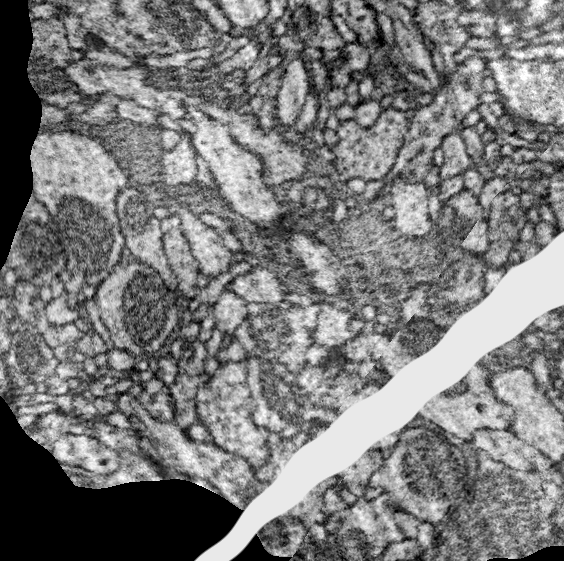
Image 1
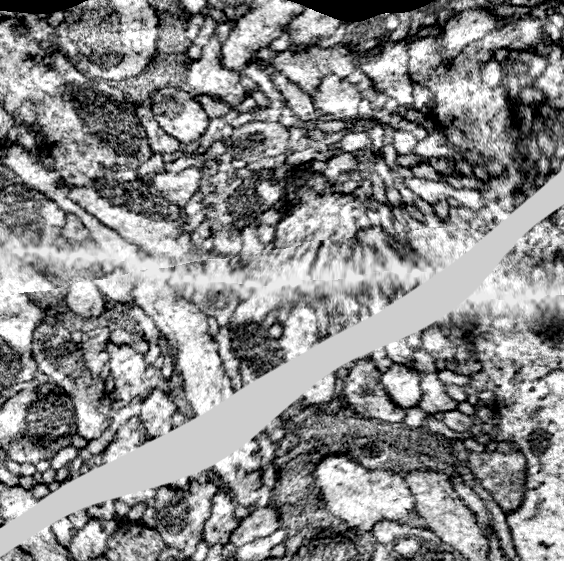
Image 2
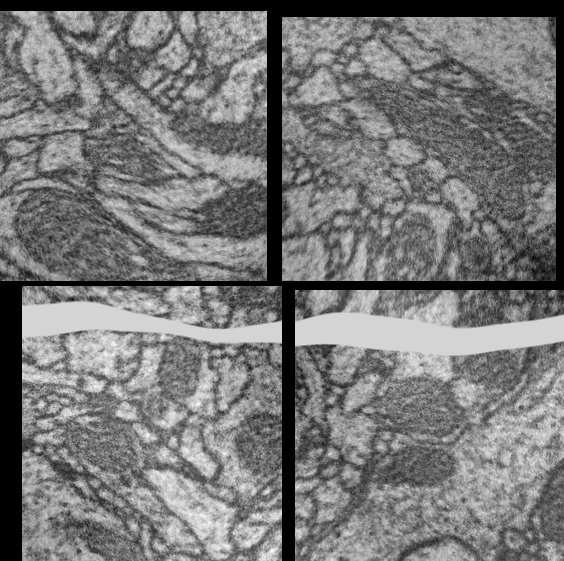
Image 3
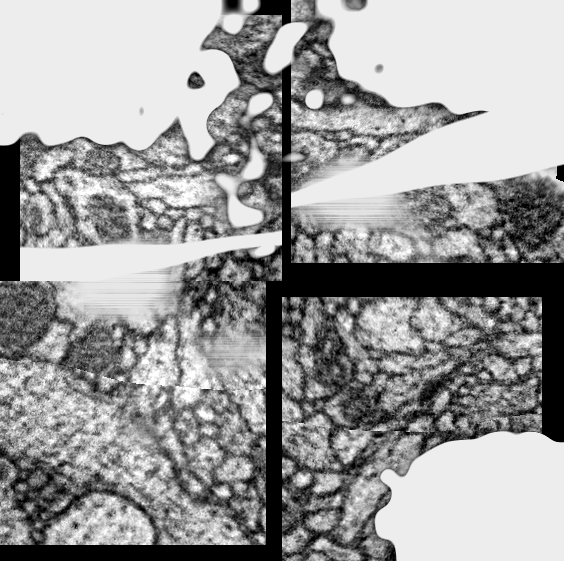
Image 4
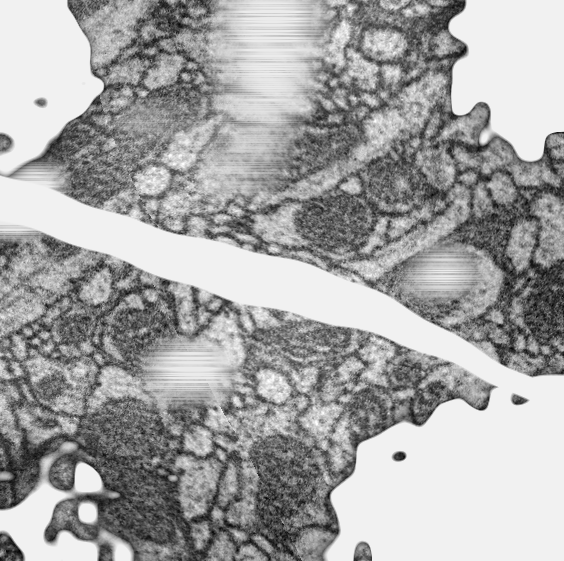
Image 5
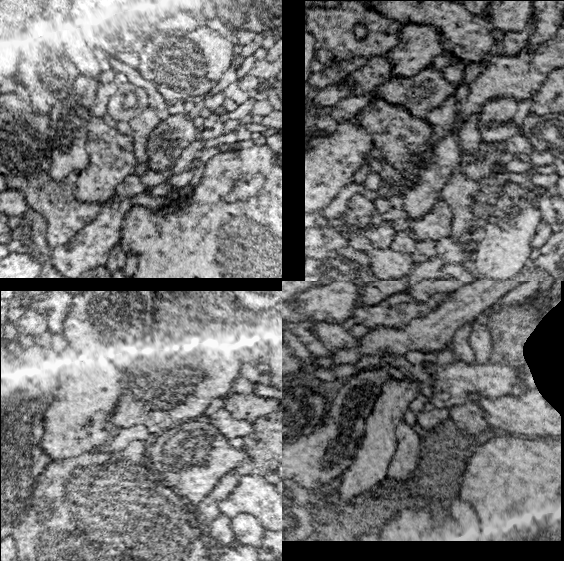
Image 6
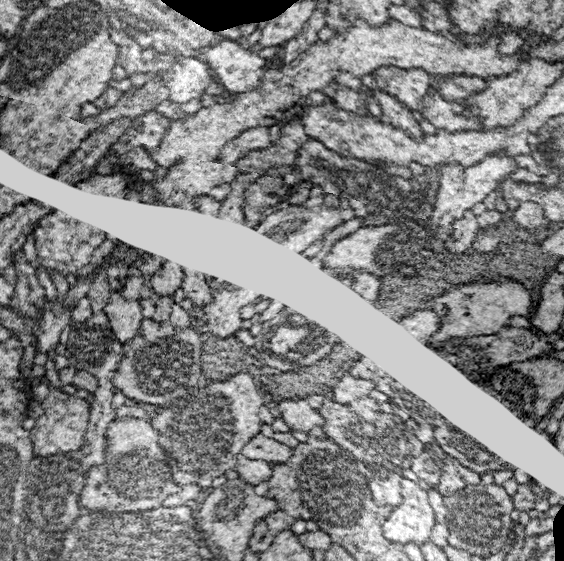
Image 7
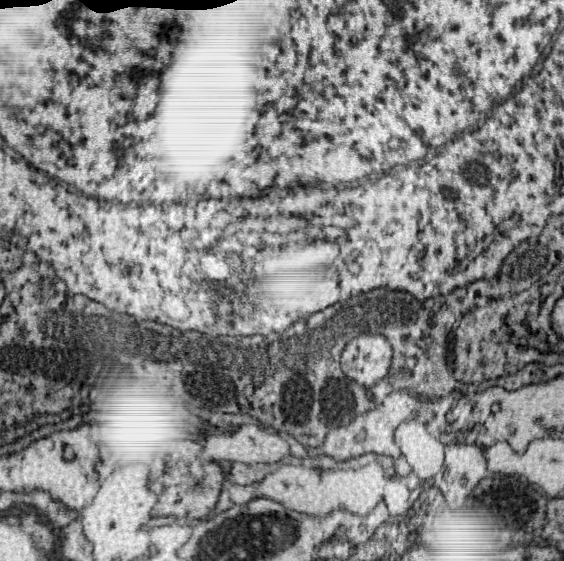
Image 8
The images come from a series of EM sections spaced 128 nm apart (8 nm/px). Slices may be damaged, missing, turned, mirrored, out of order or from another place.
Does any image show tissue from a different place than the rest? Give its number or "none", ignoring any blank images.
8

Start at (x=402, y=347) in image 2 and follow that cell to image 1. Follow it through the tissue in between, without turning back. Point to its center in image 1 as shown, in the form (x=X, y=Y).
(x=472, y=141)

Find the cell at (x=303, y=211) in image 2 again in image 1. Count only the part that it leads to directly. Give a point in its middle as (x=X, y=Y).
(x=372, y=154)

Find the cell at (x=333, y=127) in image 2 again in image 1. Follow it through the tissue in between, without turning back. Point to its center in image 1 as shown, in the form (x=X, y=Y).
(x=384, y=22)

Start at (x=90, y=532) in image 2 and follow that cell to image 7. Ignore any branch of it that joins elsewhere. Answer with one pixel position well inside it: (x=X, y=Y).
(x=452, y=480)

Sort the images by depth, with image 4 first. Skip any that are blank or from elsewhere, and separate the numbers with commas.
4, 3, 5, 7, 6, 1, 2

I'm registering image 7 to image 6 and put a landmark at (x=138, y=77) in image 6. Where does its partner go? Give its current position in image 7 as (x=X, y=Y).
(x=443, y=447)

